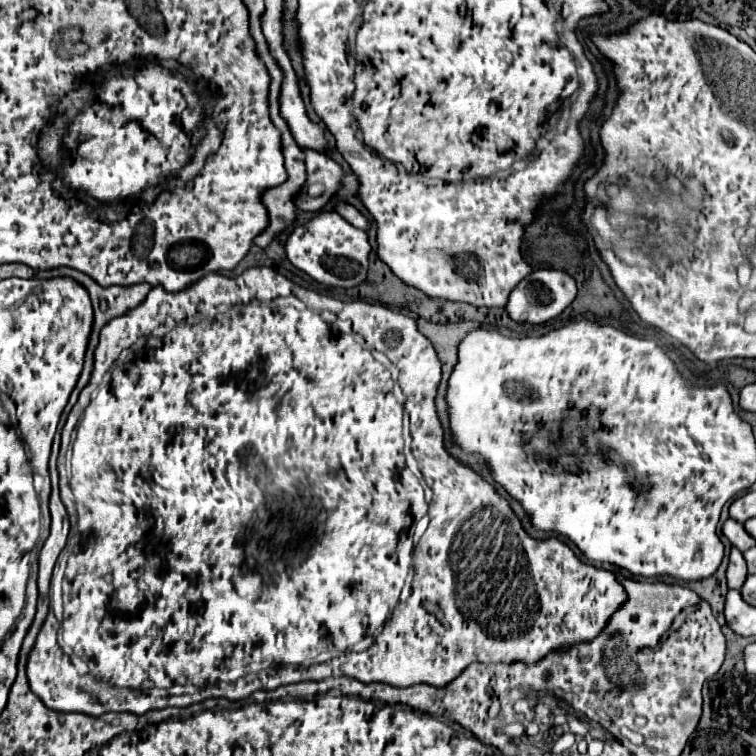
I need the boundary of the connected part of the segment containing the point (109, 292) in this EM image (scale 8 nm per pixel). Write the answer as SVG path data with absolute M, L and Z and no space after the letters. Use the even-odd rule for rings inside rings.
M69 270L69 276L81 282L89 294L93 294L93 326L105 326L111 318L125 314L129 308L135 308L145 300L151 286L137 284L137 286L107 286L101 288L93 278L81 274L79 270Z

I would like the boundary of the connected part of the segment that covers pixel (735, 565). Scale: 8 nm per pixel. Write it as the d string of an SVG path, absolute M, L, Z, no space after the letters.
M731 548L729 554L729 568L727 568L727 584L729 588L741 588L747 578L747 564L743 554L737 548Z

